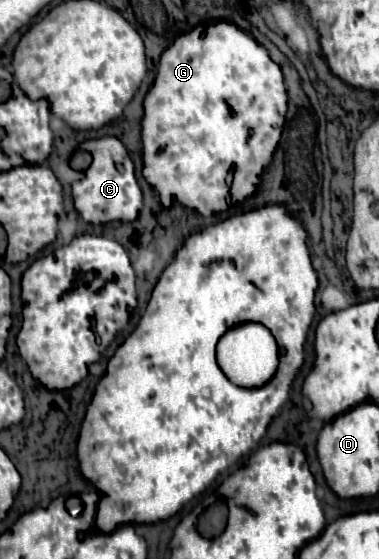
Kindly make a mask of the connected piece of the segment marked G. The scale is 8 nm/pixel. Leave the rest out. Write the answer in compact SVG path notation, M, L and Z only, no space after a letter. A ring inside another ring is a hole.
M212 20L192 28L186 34L180 34L164 50L154 86L144 98L146 114L141 130L143 176L146 176L148 184L160 196L164 206L178 200L202 216L226 210L228 194L236 194L236 202L242 202L256 192L260 182L258 176L278 146L286 104L288 94L280 66L270 58L264 46L260 46L238 26L224 20ZM222 110L226 110L230 116L222 116ZM228 172L234 178L230 186L226 184Z

